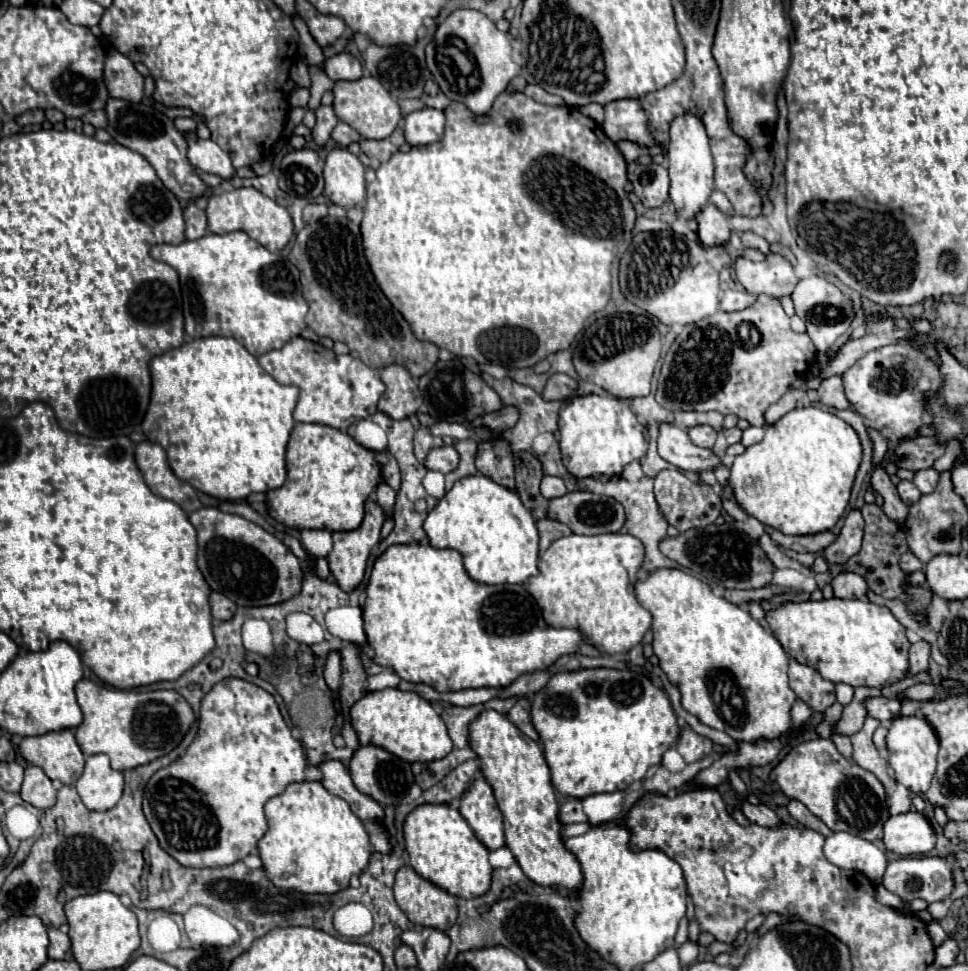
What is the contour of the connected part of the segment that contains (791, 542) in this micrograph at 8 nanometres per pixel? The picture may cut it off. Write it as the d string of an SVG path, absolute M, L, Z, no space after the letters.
M767 528L765 532L779 546L791 548L795 552L821 552L835 540L835 534L831 534L831 532L819 532L819 534L807 534L807 536L785 536L773 528Z

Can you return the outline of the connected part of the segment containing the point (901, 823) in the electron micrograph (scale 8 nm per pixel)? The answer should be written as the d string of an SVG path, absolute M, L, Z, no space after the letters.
M921 812L891 816L883 832L885 848L899 856L923 856L935 848L935 832Z

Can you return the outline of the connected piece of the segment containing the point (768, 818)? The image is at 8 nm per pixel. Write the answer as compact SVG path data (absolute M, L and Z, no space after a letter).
M743 800L739 806L741 806L741 812L743 812L753 824L759 824L759 826L777 826L777 824L781 824L781 820L777 818L777 814L775 814L771 808L767 808L765 804L753 806L753 804L749 804L747 800Z

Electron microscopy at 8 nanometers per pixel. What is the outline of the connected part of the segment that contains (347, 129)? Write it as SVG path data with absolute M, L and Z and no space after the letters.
M337 122L337 126L333 128L333 132L331 132L331 138L339 144L339 146L349 146L351 142L359 142L361 140L361 136L349 126L349 124L345 124L345 122Z

